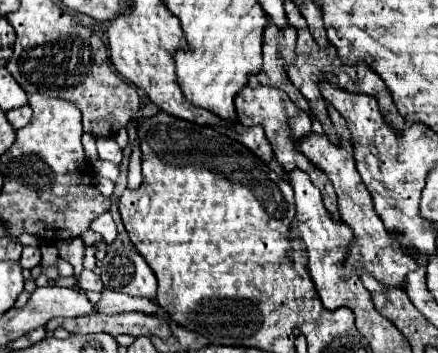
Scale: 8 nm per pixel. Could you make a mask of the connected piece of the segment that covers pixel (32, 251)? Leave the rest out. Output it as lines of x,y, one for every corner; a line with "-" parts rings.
23,247
23,253
21,253
19,263
21,263
25,269
33,269
39,261
41,261
41,251
39,251
39,247

